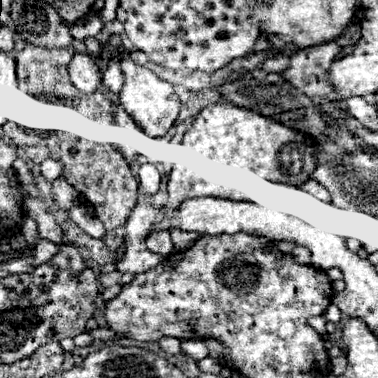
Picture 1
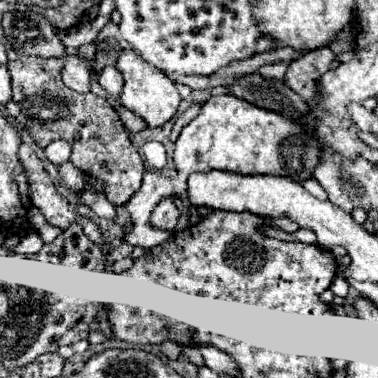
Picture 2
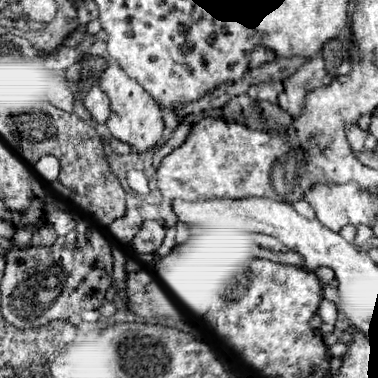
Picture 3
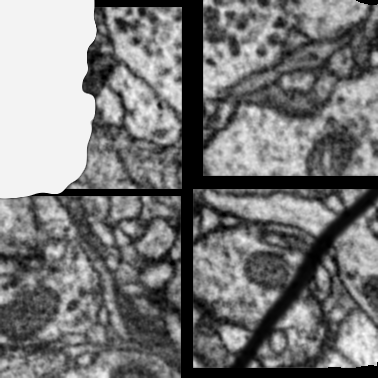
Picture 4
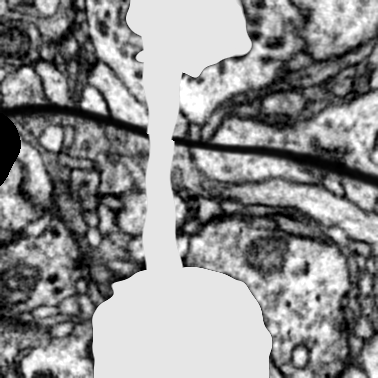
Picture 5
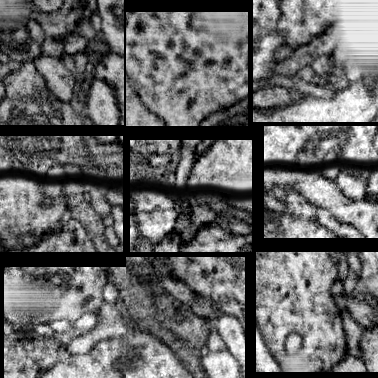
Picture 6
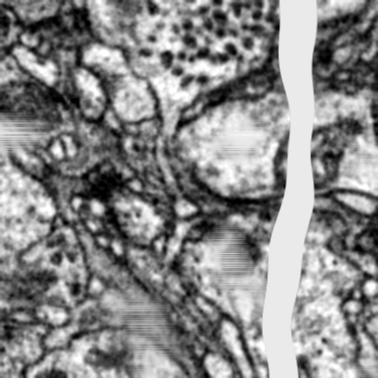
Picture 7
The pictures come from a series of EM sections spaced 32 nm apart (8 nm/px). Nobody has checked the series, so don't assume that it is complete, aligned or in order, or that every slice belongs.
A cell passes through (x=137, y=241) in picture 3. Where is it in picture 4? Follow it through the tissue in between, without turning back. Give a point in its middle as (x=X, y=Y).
(x=157, y=245)

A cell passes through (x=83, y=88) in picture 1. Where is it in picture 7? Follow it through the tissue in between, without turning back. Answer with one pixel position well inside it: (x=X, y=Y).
(x=43, y=70)

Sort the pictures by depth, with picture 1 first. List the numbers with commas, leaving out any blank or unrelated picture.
1, 2, 3, 4, 5, 6, 7

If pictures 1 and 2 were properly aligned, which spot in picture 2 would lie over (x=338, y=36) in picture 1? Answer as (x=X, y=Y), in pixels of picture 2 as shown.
(x=333, y=44)

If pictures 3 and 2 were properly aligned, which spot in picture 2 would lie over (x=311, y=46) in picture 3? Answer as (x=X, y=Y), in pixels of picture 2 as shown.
(x=318, y=34)

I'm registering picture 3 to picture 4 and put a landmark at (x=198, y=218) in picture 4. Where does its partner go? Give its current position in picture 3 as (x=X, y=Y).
(x=172, y=229)

